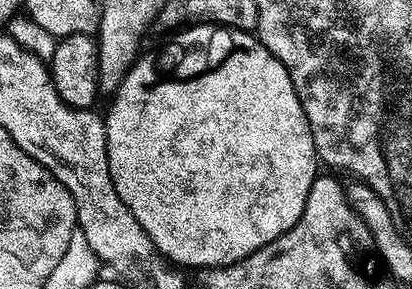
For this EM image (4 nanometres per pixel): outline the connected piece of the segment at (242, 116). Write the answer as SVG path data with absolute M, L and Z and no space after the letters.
M191 25L180 30L178 35L176 43L167 43L148 55L140 54L131 64L119 88L113 92L112 99L115 100L111 108L105 111L109 173L113 177L113 185L117 185L121 201L125 201L133 217L137 217L160 256L194 269L224 267L249 257L249 253L257 253L257 249L269 245L269 241L277 241L277 237L289 233L289 229L297 225L305 209L305 201L309 201L309 189L313 189L313 181L320 174L321 160L315 152L315 132L311 130L311 122L303 112L303 103L295 92L287 66L273 57L273 53L269 53L269 49L265 49L265 45L252 32L238 31L232 27Z

